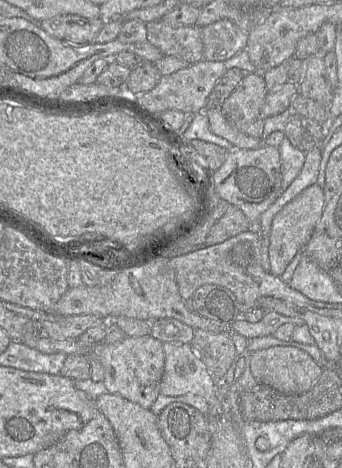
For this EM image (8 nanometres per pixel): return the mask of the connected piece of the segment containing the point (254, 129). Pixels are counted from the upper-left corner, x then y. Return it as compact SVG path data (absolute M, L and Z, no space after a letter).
M245 74L240 84L221 105L221 112L238 131L262 139L265 119L261 115L261 108L267 94L263 74Z

